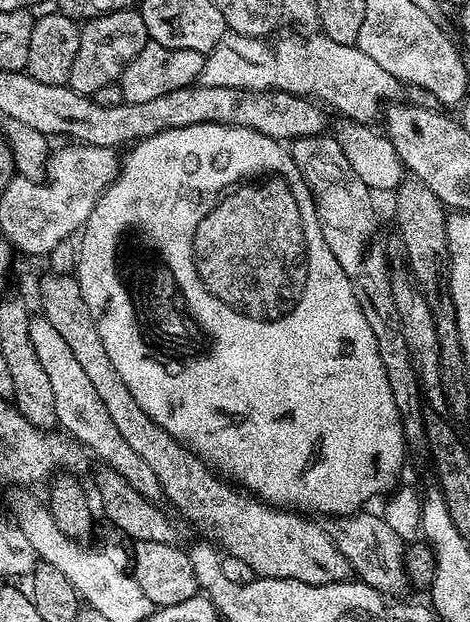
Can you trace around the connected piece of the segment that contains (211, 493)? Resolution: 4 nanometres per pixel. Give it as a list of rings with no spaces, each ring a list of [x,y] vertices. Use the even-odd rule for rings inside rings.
[[[48,272],[46,276],[47,278],[44,276],[40,280],[38,288],[38,292],[43,293],[42,316],[58,330],[58,334],[65,339],[65,344],[73,350],[73,356],[77,358],[77,363],[81,363],[85,376],[93,382],[93,388],[97,390],[101,403],[105,403],[105,411],[109,411],[113,423],[117,423],[117,431],[121,431],[125,443],[129,443],[129,447],[133,447],[133,451],[137,451],[137,455],[141,455],[141,459],[149,463],[153,475],[157,475],[157,479],[163,484],[163,497],[166,500],[171,500],[195,524],[211,529],[218,548],[226,556],[241,559],[241,563],[247,564],[256,577],[297,579],[310,585],[328,585],[352,580],[353,572],[349,561],[331,541],[326,528],[315,522],[318,520],[308,519],[283,507],[272,507],[266,501],[260,501],[258,497],[236,487],[230,480],[217,475],[216,470],[193,450],[173,439],[171,433],[165,431],[165,427],[153,423],[153,419],[149,419],[149,415],[141,411],[137,399],[133,399],[133,391],[125,387],[125,379],[117,372],[117,367],[113,367],[109,351],[105,351],[105,343],[101,343],[101,331],[97,331],[97,323],[93,323],[93,315],[89,315],[89,307],[85,307],[78,280],[66,273]]]

